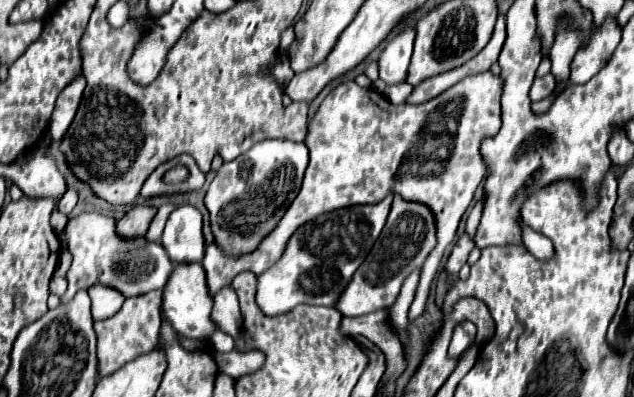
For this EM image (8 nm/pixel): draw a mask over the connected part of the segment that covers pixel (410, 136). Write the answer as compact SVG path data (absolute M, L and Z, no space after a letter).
M482 72L464 78L424 104L396 106L386 96L382 98L374 88L362 88L352 80L342 82L326 96L314 120L308 124L308 136L304 142L310 150L310 164L298 196L288 206L276 230L272 230L254 252L240 256L224 254L216 242L206 246L202 266L206 270L210 294L228 286L238 272L250 270L262 274L268 270L280 260L280 254L284 254L288 238L292 238L292 234L306 222L338 208L376 204L390 192L398 192L404 200L416 200L430 206L438 224L438 244L422 266L416 296L408 312L408 320L414 322L424 312L430 284L440 266L444 248L454 240L458 222L486 176L480 142L484 136L494 136L500 130L500 88L502 82L498 76Z

